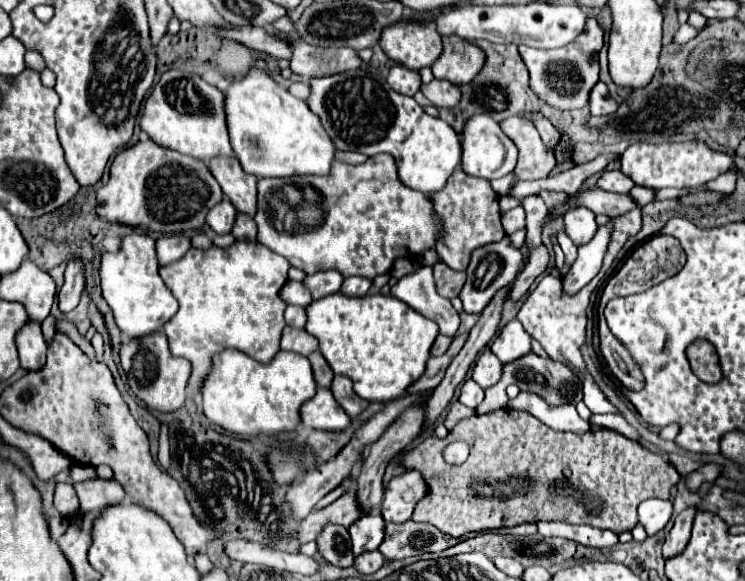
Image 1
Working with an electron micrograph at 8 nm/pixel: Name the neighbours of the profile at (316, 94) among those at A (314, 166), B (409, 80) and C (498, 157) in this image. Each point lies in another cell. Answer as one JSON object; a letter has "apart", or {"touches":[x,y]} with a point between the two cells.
{"A":{"touches":[321,124]},"B":{"touches":[394,90]},"C":{"touches":[461,149]}}

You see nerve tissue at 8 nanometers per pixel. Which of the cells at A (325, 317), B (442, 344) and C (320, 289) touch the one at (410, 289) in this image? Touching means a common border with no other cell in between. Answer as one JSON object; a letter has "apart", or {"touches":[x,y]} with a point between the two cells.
{"A":{"touches":[417,311]},"B":{"touches":[446,335]},"C":"apart"}

